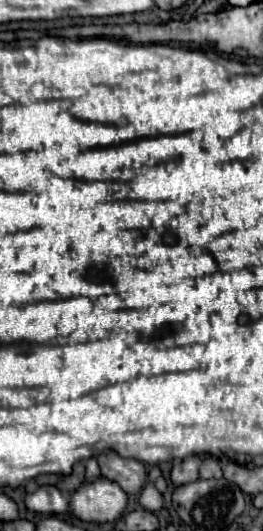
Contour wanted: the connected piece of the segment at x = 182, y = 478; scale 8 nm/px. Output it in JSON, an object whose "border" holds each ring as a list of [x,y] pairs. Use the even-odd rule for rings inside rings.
{"border":[[[190,455],[178,463],[174,463],[172,467],[172,473],[170,473],[170,479],[172,483],[178,487],[178,485],[186,485],[190,481],[196,481],[198,479],[198,469],[200,469],[200,457],[196,455]]]}

